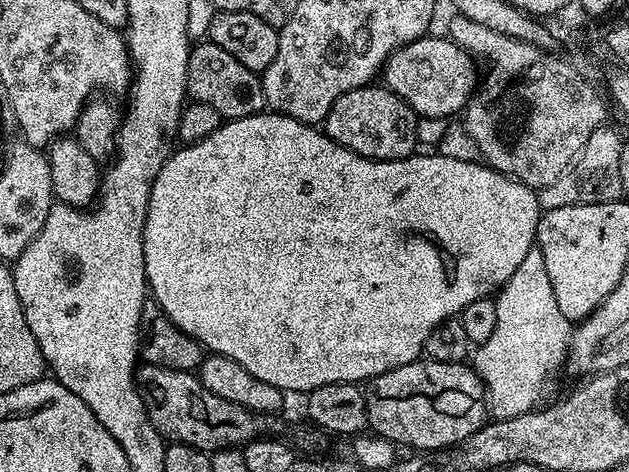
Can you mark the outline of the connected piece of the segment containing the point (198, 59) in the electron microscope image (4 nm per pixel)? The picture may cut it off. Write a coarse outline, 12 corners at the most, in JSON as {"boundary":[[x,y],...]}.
{"boundary":[[209,42],[190,49],[186,90],[223,121],[267,107],[261,75]]}

